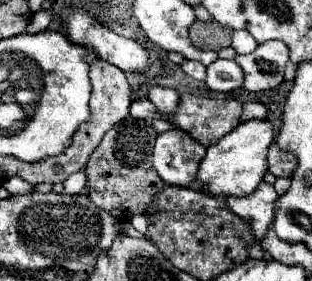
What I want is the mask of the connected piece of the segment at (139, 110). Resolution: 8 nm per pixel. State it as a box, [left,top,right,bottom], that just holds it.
[130,99,156,119]

